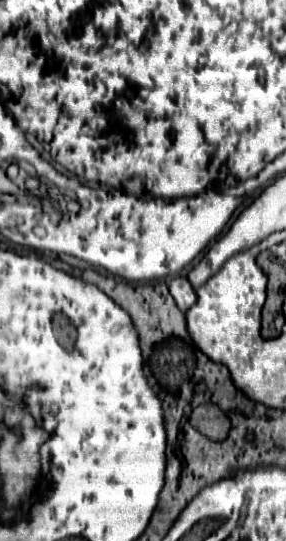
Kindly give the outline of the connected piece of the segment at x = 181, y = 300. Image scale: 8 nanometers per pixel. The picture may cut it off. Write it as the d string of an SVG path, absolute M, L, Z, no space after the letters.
M187 277L171 279L169 281L169 293L173 295L173 299L175 299L175 303L177 303L177 307L181 311L187 311L197 301L197 295L195 295L195 291L193 291L193 287L191 287Z

